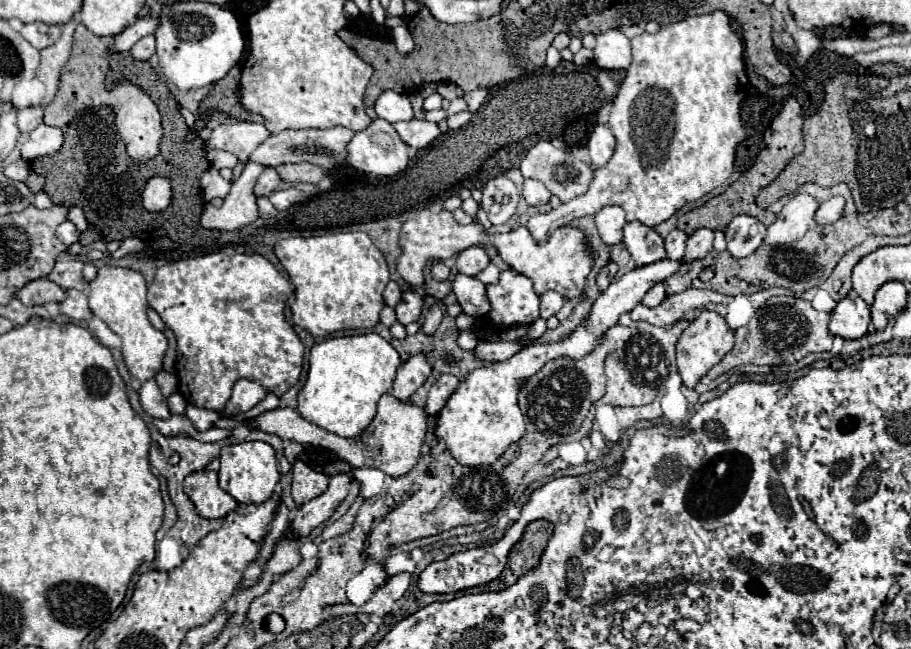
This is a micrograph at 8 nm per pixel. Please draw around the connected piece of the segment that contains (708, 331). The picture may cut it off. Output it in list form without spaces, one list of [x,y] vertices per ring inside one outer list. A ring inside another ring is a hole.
[[[702,310],[702,314],[690,322],[690,326],[680,334],[676,342],[676,362],[678,362],[678,374],[682,376],[684,386],[694,388],[698,380],[714,366],[718,364],[730,350],[734,348],[734,330],[726,324],[726,320],[710,310]]]

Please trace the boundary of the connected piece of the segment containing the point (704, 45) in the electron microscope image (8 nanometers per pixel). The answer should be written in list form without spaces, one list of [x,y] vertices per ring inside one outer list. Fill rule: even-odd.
[[[720,10],[662,26],[656,34],[644,32],[632,38],[632,64],[610,112],[610,130],[616,136],[614,156],[604,168],[594,172],[594,180],[586,194],[546,214],[532,216],[526,224],[532,236],[544,244],[556,228],[570,224],[574,218],[596,214],[608,204],[622,206],[628,222],[640,220],[642,224],[658,226],[686,202],[698,200],[722,186],[734,172],[736,146],[746,138],[746,130],[740,122],[740,102],[748,88],[742,52],[742,42],[730,24],[730,16]]]

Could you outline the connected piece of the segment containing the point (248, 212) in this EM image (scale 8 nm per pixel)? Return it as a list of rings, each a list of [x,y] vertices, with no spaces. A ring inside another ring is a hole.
[[[248,162],[242,176],[232,184],[230,194],[224,198],[224,204],[220,208],[212,208],[212,204],[206,204],[200,224],[208,230],[240,230],[252,224],[258,218],[252,184],[262,170],[262,164]]]

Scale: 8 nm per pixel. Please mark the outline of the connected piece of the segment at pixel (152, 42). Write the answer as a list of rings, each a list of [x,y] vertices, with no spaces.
[[[144,36],[132,46],[132,56],[136,60],[150,60],[150,56],[156,52],[156,36]]]

